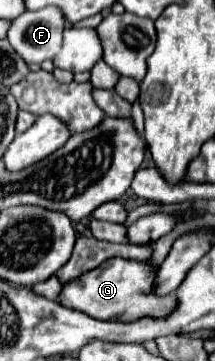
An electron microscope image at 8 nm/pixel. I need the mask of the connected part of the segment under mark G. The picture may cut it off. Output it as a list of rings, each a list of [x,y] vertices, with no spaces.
[[[108,259],[102,265],[98,265],[92,271],[82,273],[78,279],[68,281],[60,291],[60,303],[64,307],[72,307],[78,311],[88,313],[94,319],[104,321],[136,321],[146,315],[164,315],[174,305],[176,299],[172,295],[168,297],[156,297],[152,295],[152,279],[154,273],[148,267],[148,263],[128,261],[128,259]]]

